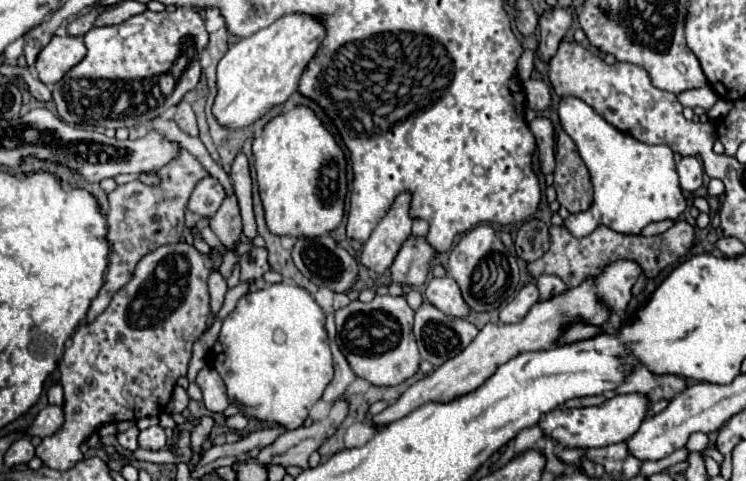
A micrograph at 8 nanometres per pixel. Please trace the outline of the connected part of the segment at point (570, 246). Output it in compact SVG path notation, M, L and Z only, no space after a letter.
M674 222L674 226L670 230L666 230L664 234L658 234L658 236L628 236L628 234L620 234L620 232L614 232L606 226L598 226L592 234L584 236L584 238L574 238L566 228L560 228L560 226L550 226L550 250L528 264L528 274L532 278L538 278L542 274L554 274L558 278L564 280L564 284L568 288L576 288L580 286L584 280L588 278L596 278L602 274L602 270L624 258L624 260L632 260L640 266L642 274L646 278L656 278L664 268L672 266L676 260L680 260L694 244L694 226L690 226L688 222Z

